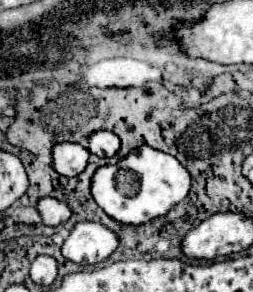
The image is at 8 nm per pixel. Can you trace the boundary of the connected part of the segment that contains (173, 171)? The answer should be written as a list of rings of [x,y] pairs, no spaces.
[[[141,145],[139,151],[129,153],[115,165],[103,165],[91,179],[91,195],[95,203],[115,221],[127,225],[141,225],[153,217],[165,215],[173,205],[183,201],[189,193],[189,171],[169,153]]]

